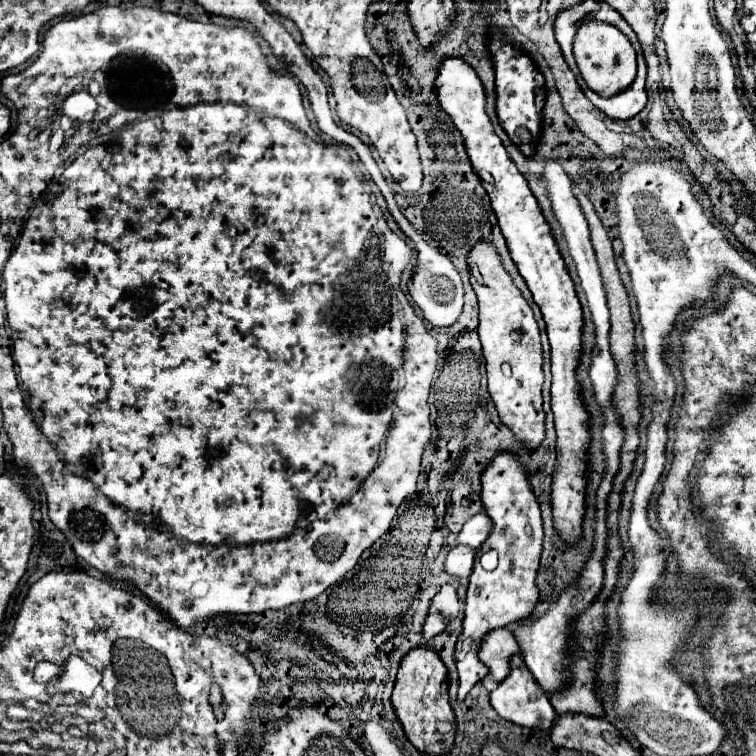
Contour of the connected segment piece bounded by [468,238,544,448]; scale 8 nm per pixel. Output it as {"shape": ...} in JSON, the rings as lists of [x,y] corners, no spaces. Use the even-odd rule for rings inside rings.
{"shape":[[[484,238],[478,240],[468,254],[470,284],[478,296],[480,324],[478,336],[486,360],[488,392],[496,410],[510,426],[514,436],[526,442],[528,448],[536,448],[544,438],[544,410],[542,410],[542,346],[540,332],[534,320],[532,308],[522,298],[514,280],[502,266],[496,246]]]}

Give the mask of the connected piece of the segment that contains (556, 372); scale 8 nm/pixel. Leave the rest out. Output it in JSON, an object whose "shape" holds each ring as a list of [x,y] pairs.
{"shape":[[[444,58],[438,64],[434,94],[440,108],[452,118],[454,128],[462,134],[466,154],[472,162],[474,172],[480,176],[484,190],[490,196],[492,210],[498,218],[500,230],[506,238],[510,256],[526,280],[534,302],[540,306],[548,340],[552,346],[552,412],[554,426],[558,434],[558,464],[552,480],[552,514],[554,526],[562,540],[574,544],[582,532],[582,514],[584,514],[584,490],[586,490],[586,450],[588,450],[588,414],[582,408],[580,386],[576,380],[576,366],[580,356],[580,334],[582,334],[582,308],[574,290],[574,282],[568,276],[564,260],[558,252],[558,246],[550,234],[542,210],[532,196],[526,178],[518,172],[510,160],[504,144],[496,136],[492,122],[484,110],[484,90],[474,74],[472,66],[462,58]]]}

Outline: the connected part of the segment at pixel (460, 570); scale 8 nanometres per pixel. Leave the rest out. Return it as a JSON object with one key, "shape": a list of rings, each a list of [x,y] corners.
{"shape":[[[454,546],[446,556],[446,574],[454,580],[464,580],[472,574],[476,550],[470,550],[468,546]]]}

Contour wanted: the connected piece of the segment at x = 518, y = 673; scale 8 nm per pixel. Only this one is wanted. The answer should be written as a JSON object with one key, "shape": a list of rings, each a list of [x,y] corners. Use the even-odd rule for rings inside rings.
{"shape":[[[518,654],[510,658],[510,674],[498,684],[496,690],[490,692],[490,704],[504,720],[510,720],[510,722],[526,726],[526,728],[548,730],[552,726],[552,722],[556,720],[556,712],[548,700],[546,692],[536,682],[536,678],[530,674],[530,670],[526,670],[526,664],[522,662],[522,658]]]}

